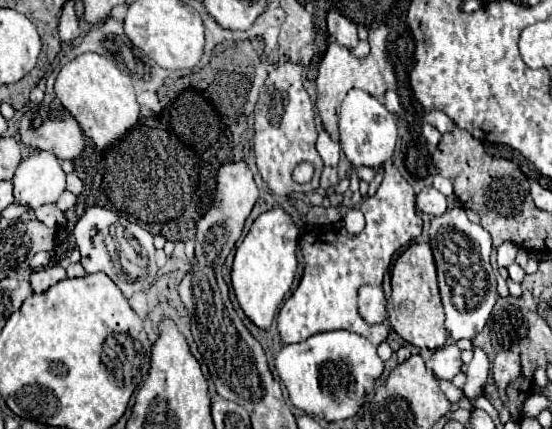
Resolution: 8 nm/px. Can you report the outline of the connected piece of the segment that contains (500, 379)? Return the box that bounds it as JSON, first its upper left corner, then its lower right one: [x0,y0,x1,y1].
[493,350,521,400]

